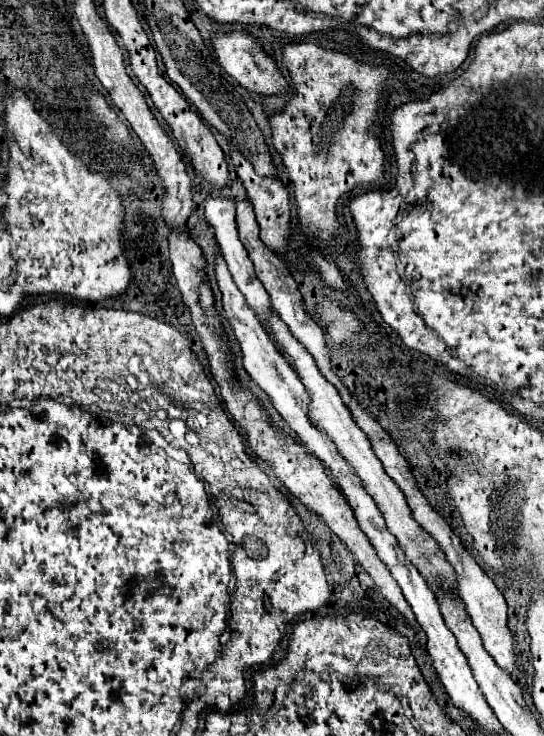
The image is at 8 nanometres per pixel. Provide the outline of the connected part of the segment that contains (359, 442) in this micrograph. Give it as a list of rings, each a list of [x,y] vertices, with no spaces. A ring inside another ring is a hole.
[[[272,314],[270,316],[270,326],[272,330],[276,332],[276,338],[282,346],[284,352],[290,354],[290,358],[294,360],[294,368],[296,368],[296,374],[300,376],[300,380],[304,382],[304,386],[308,388],[308,394],[310,394],[310,416],[312,416],[312,424],[316,424],[316,428],[320,428],[320,432],[326,432],[334,444],[338,446],[340,454],[354,466],[356,474],[360,476],[360,480],[364,482],[368,494],[376,500],[378,508],[382,510],[384,518],[386,518],[386,524],[388,524],[388,530],[398,538],[398,544],[400,548],[404,550],[406,558],[420,570],[420,574],[424,576],[424,580],[428,584],[432,584],[434,576],[440,576],[442,582],[452,590],[456,592],[456,578],[454,578],[454,572],[452,572],[452,566],[448,564],[448,560],[444,558],[444,554],[438,550],[438,544],[420,528],[420,524],[416,524],[416,520],[412,518],[410,510],[408,510],[408,504],[406,504],[406,498],[402,496],[402,492],[396,488],[396,484],[386,476],[380,460],[374,456],[372,448],[370,448],[370,440],[366,438],[366,434],[356,426],[356,422],[352,420],[350,412],[344,408],[338,392],[334,392],[332,384],[328,384],[328,380],[324,380],[324,376],[320,376],[320,370],[316,368],[316,362],[312,360],[312,356],[306,352],[306,348],[302,344],[298,344],[298,340],[294,340],[294,336],[290,336],[288,332],[288,326],[280,320],[280,316]]]

